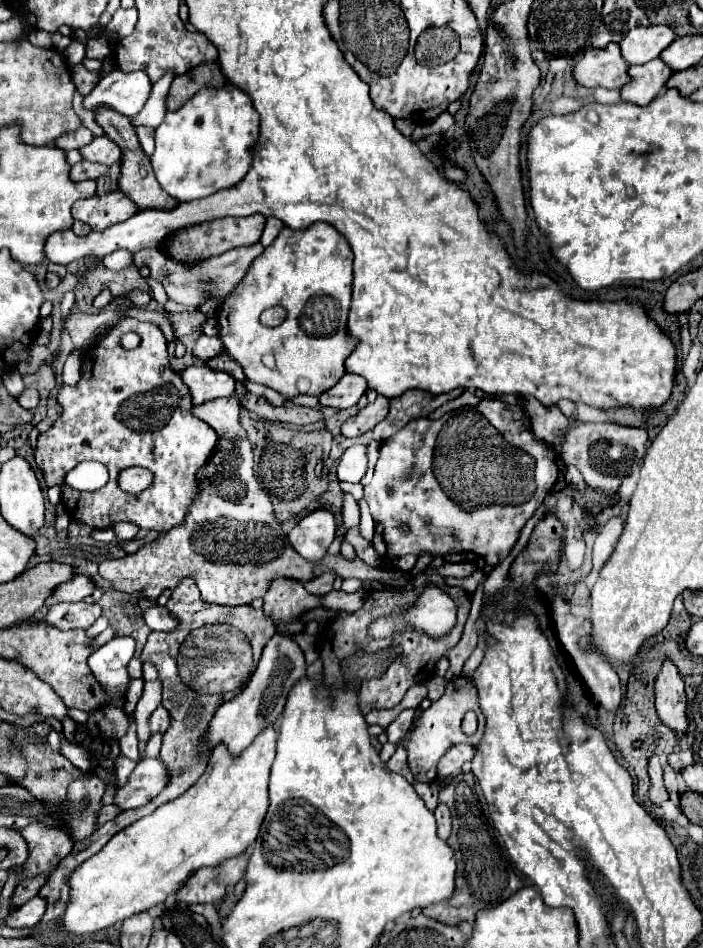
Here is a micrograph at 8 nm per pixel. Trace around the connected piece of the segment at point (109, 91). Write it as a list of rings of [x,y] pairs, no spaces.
[[[114,70],[104,78],[100,78],[100,82],[92,88],[92,92],[84,96],[82,106],[92,112],[98,110],[100,106],[108,106],[118,114],[134,116],[148,100],[150,90],[152,84],[144,72],[126,74]]]

